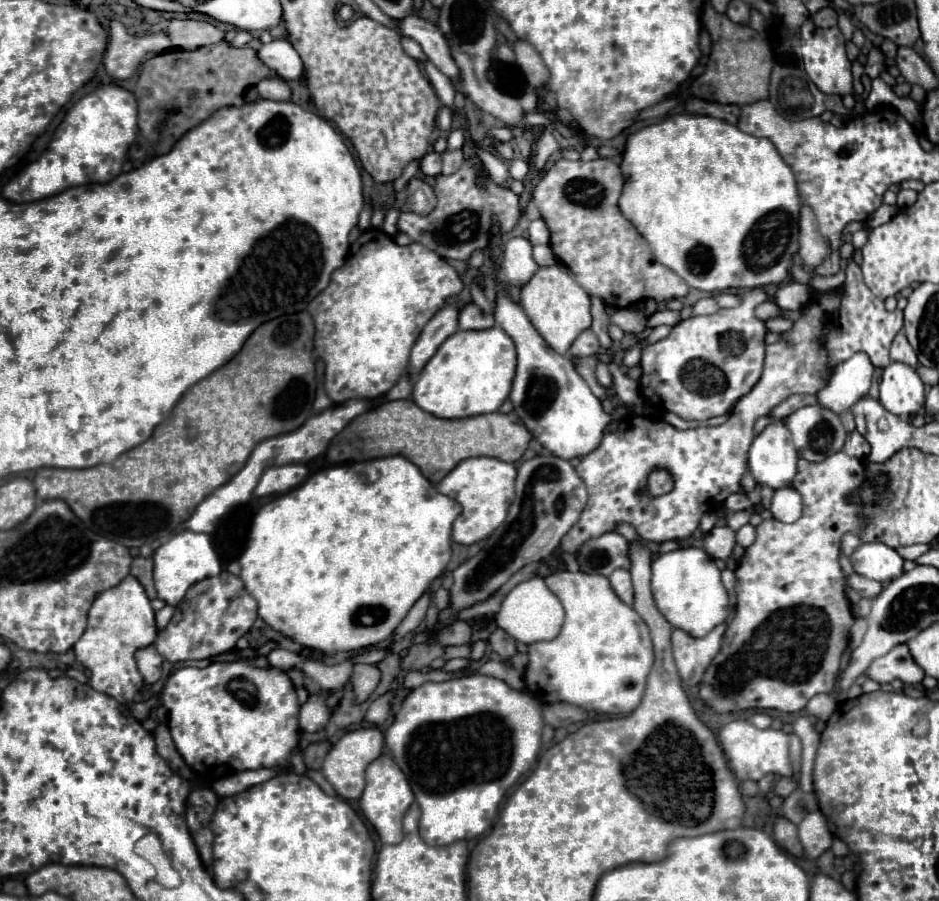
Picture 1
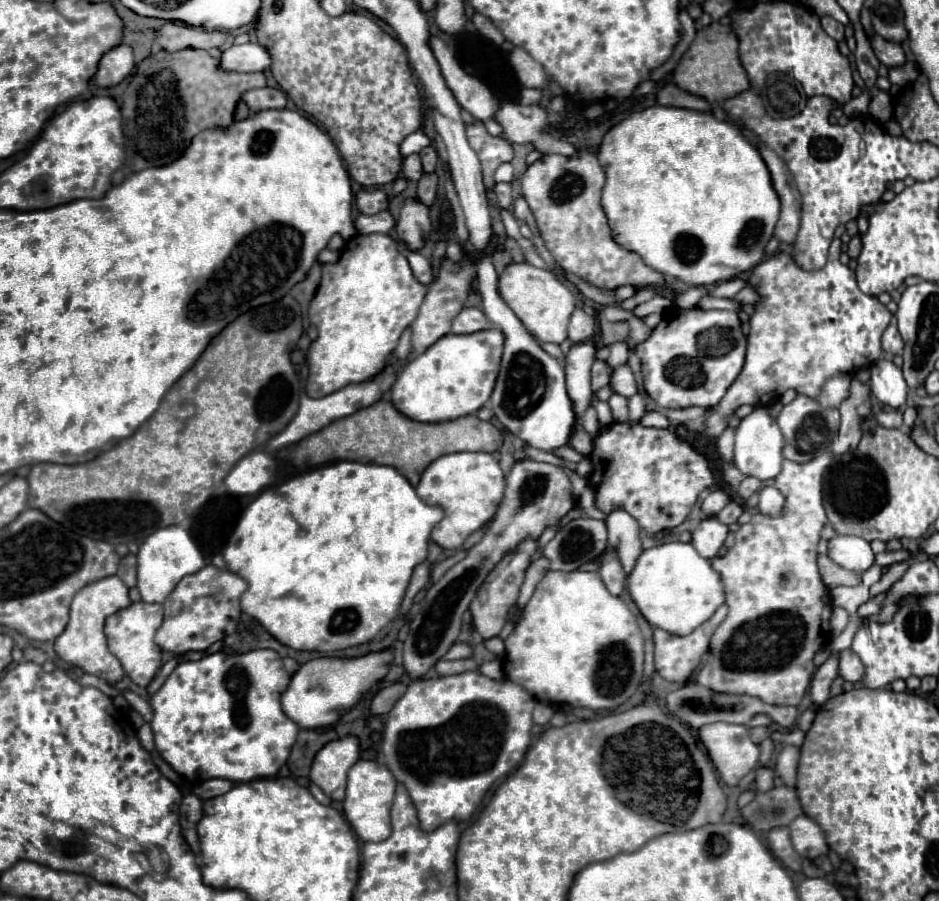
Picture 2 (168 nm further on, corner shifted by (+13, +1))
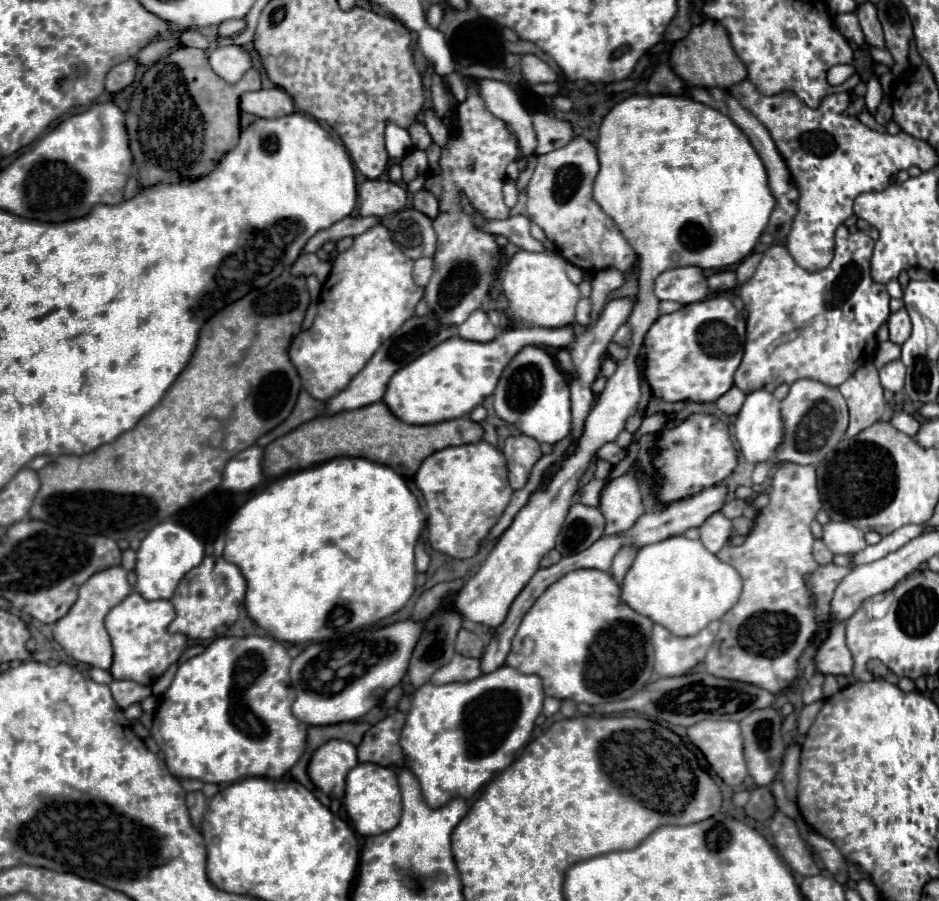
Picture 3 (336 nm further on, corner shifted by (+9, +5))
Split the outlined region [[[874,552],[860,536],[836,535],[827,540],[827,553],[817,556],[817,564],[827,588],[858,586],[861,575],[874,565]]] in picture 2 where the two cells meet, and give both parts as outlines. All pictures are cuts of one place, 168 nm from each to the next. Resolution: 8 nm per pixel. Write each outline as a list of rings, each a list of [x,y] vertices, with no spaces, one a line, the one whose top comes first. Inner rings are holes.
[[[836,535],[827,540],[827,556],[842,568],[863,574],[874,565],[874,552],[860,536]]]
[[[818,553],[817,564],[822,582],[829,589],[837,588],[837,586],[858,586],[861,582],[861,574],[842,568],[833,562],[827,553]]]

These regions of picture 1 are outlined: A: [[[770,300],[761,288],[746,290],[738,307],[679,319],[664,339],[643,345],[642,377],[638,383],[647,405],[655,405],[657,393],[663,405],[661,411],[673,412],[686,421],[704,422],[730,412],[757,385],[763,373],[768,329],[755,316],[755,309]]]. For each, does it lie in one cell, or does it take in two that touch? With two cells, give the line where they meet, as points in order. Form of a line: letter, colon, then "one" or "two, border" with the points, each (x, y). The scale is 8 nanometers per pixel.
A: one

